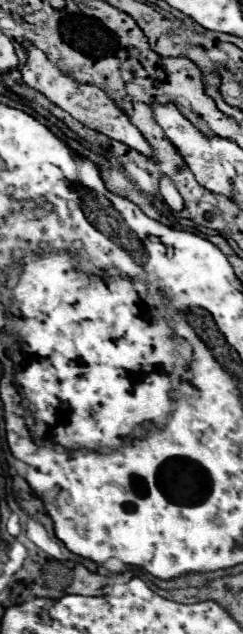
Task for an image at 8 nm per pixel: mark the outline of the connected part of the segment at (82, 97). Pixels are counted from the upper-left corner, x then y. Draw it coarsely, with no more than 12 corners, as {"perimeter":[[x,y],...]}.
{"perimeter":[[30,41],[28,87],[144,157],[154,147],[96,87],[64,75]]}

